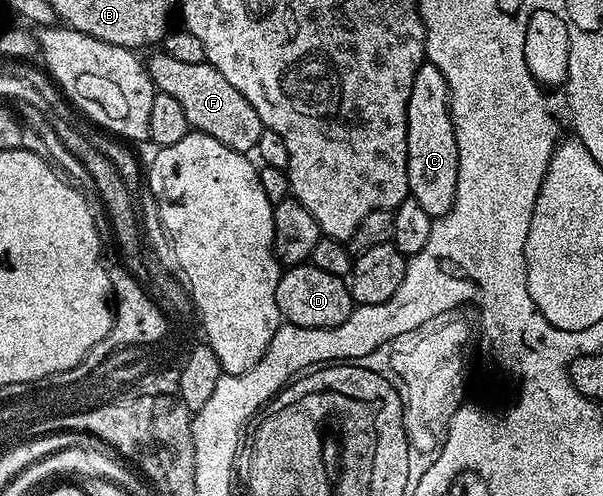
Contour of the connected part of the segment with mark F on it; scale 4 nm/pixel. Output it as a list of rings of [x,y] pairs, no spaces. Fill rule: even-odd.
[[[155,51],[150,53],[151,57],[146,57],[145,71],[158,91],[170,94],[181,102],[181,110],[185,110],[187,123],[194,131],[217,138],[217,142],[229,146],[229,150],[251,154],[258,149],[264,130],[261,118],[257,118],[257,110],[249,106],[241,90],[236,90],[226,80],[225,74],[221,74],[221,70],[206,62],[180,62],[168,52]]]

